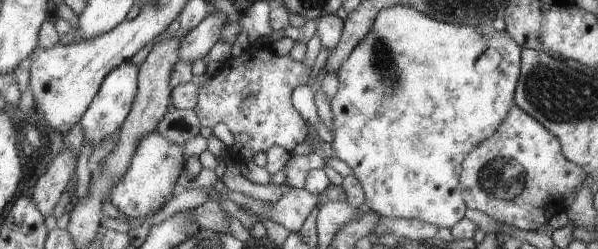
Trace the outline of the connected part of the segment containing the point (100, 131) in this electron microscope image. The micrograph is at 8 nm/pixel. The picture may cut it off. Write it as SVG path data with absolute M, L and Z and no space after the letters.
M131 61L123 62L111 74L104 78L100 91L88 107L87 113L80 119L83 128L84 143L91 149L99 149L103 141L107 141L113 133L119 131L131 113L133 98L139 89L139 68L131 65Z

